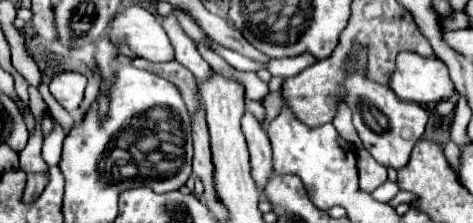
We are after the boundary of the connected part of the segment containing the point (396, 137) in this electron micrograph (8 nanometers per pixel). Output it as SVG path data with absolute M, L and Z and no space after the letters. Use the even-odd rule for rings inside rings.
M360 50L352 62L352 74L346 80L348 90L346 104L354 114L354 126L360 134L360 140L364 142L364 148L372 154L372 158L386 168L400 170L408 164L414 144L424 134L428 112L420 104L398 100L390 88L368 80L364 74L364 66L366 66L366 50Z

